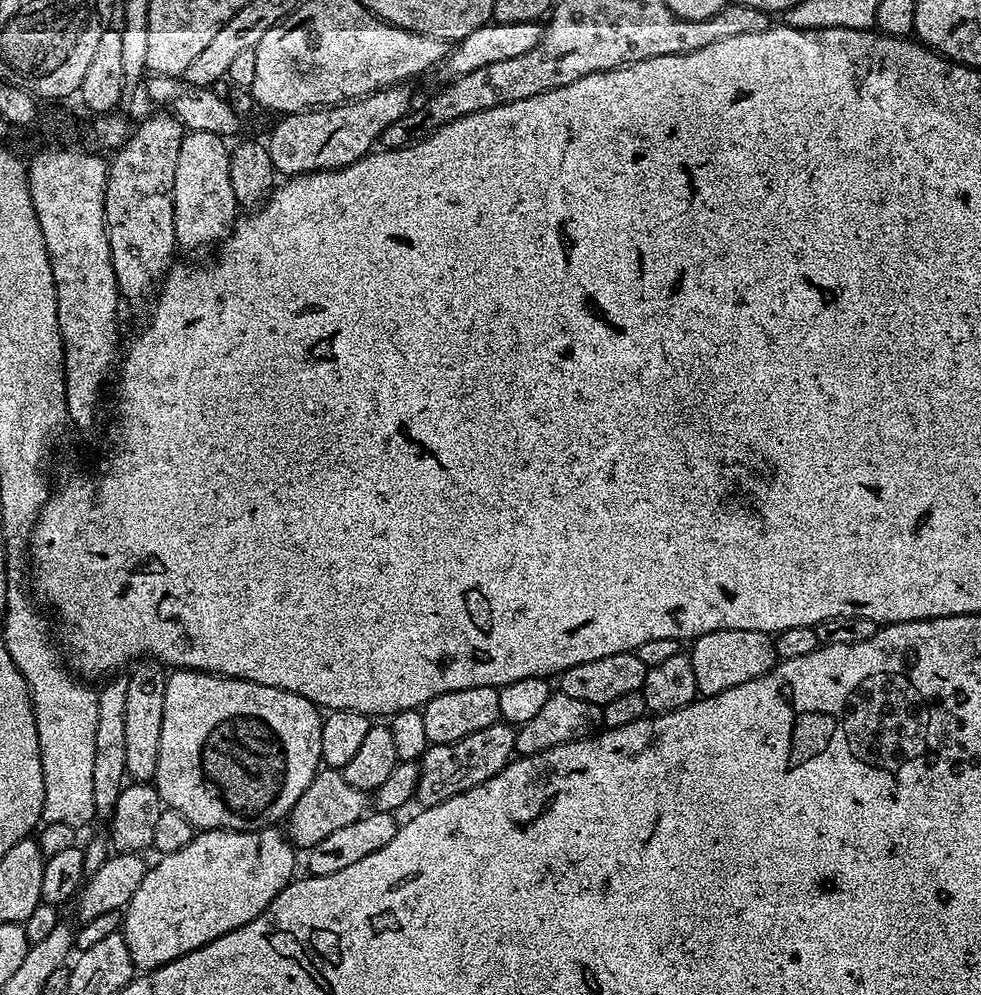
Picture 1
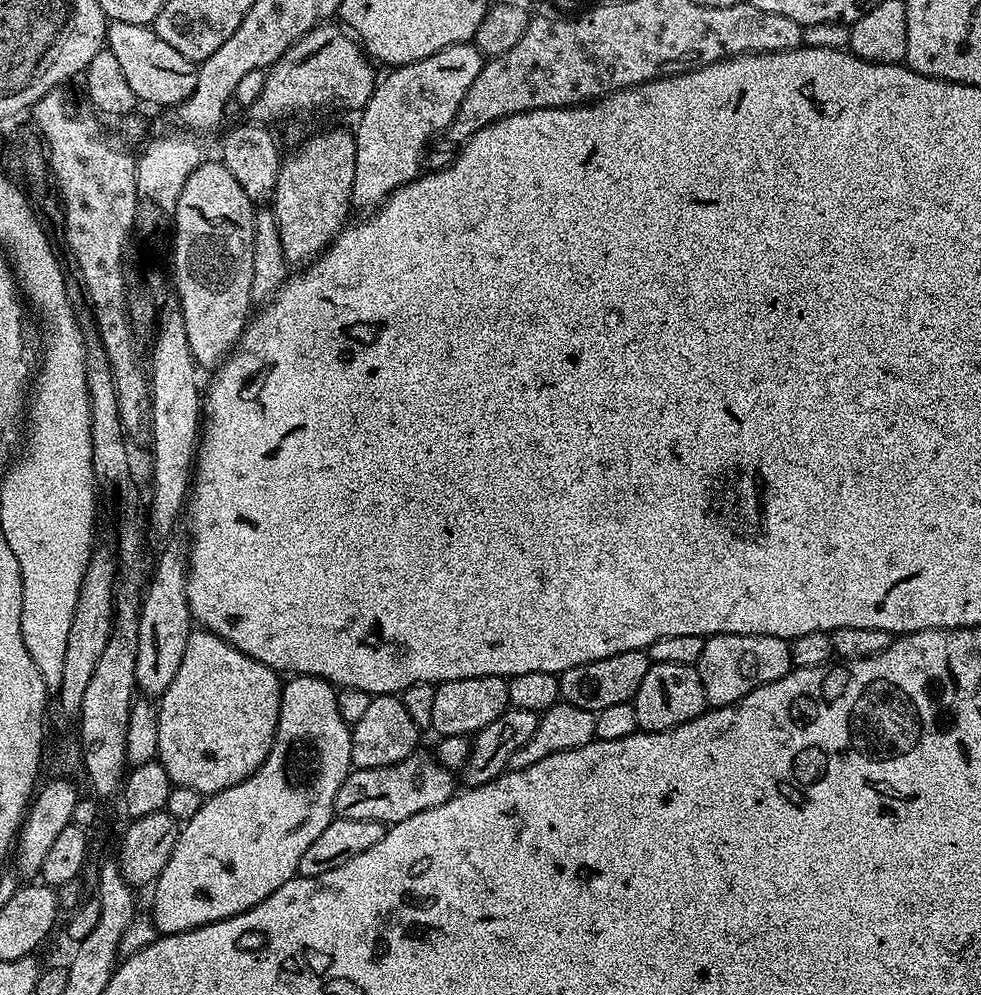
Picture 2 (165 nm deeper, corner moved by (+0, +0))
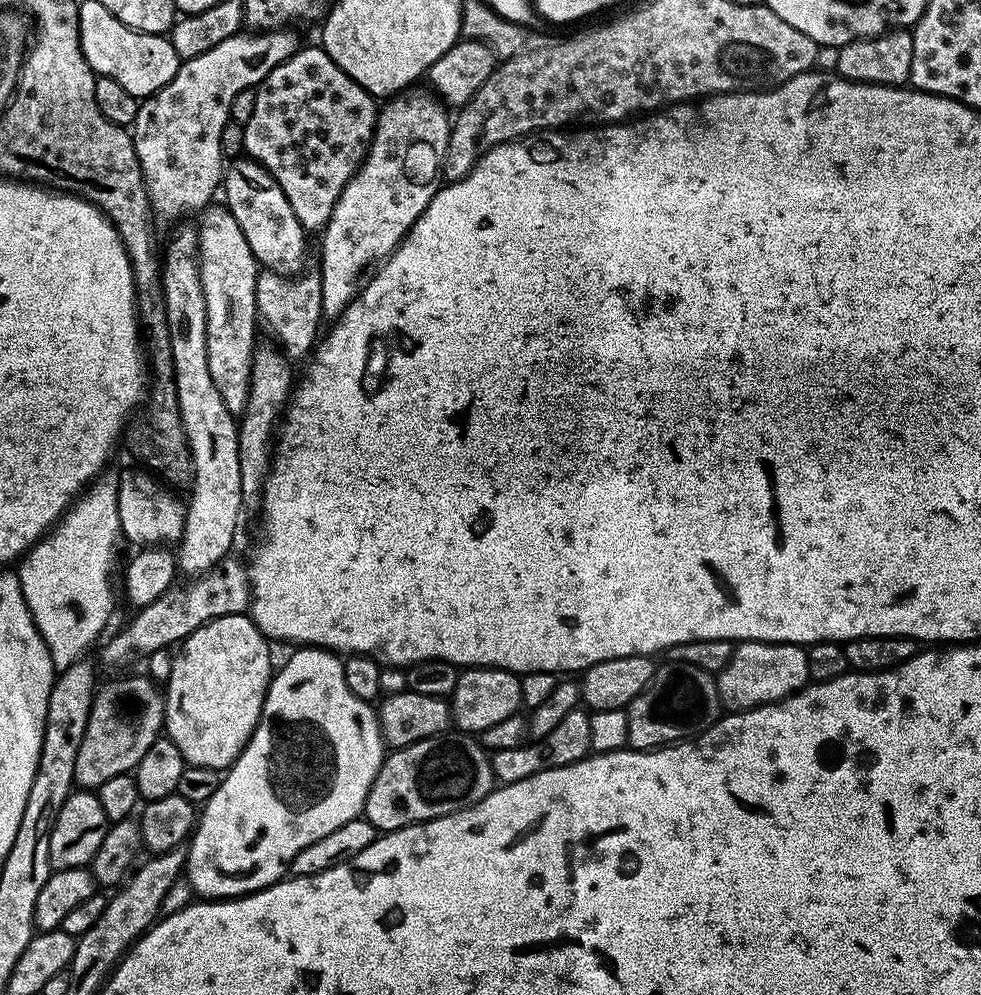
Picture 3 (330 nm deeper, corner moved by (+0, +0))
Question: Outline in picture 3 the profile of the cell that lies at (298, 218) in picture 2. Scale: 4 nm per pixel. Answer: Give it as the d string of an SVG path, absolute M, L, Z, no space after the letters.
M273 270L261 271L256 277L256 315L263 331L265 328L273 336L269 337L286 357L307 357L317 343L321 331L320 320L324 316L319 271L304 270L297 275L284 275Z

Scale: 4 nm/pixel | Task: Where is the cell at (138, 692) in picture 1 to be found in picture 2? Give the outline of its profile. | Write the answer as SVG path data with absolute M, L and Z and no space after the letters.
M172 538L163 548L164 553L152 572L152 581L149 584L147 581L143 589L138 622L138 654L134 662L134 678L137 689L148 698L163 696L170 682L174 682L174 674L178 674L178 666L182 666L182 654L186 654L188 635L194 630L192 612L186 598L188 558L185 545L180 545L176 538Z

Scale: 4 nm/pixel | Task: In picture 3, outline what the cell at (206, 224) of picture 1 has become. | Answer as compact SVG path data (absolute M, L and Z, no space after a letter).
M225 206L203 209L204 217L198 220L200 234L200 281L202 294L206 302L206 362L210 362L210 378L214 378L214 386L218 386L218 394L222 394L222 402L226 402L226 410L234 414L243 413L246 402L250 398L250 376L252 374L252 353L258 343L258 317L256 315L256 277L258 261L242 229L235 221L234 215Z

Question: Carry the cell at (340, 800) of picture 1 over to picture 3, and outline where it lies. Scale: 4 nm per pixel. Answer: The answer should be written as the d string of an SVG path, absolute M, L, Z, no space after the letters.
M449 730L389 751L370 786L362 816L381 833L393 832L474 806L497 784L491 755L481 741L467 732Z

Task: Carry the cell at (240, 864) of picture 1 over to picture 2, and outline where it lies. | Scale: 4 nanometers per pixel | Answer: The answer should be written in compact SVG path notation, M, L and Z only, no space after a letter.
M293 675L289 680L292 681L289 684L287 681L280 689L278 726L268 751L268 757L262 762L260 769L250 778L246 778L226 790L215 792L214 795L207 797L202 810L198 810L198 814L194 814L194 818L183 821L180 837L174 846L174 854L170 854L170 862L166 862L166 870L162 870L162 874L156 879L156 883L151 889L151 892L153 891L152 896L156 899L152 904L153 914L151 913L151 921L157 933L185 932L191 928L197 928L203 924L213 924L219 920L225 920L250 910L255 904L266 899L269 892L278 890L287 880L297 875L298 862L302 858L302 853L310 846L310 842L314 842L314 838L318 838L318 834L322 834L322 830L326 830L326 826L334 819L332 811L334 794L338 794L338 786L342 786L342 782L348 777L348 773L353 771L352 730L350 725L342 718L342 714L338 714L337 689L329 684L328 681L323 680L321 676L298 675Z

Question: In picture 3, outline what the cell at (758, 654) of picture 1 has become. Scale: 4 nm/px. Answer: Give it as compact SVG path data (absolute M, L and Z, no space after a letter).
M741 640L732 649L730 662L716 676L721 705L732 712L746 712L764 704L779 704L809 683L808 648L798 644L771 644Z

